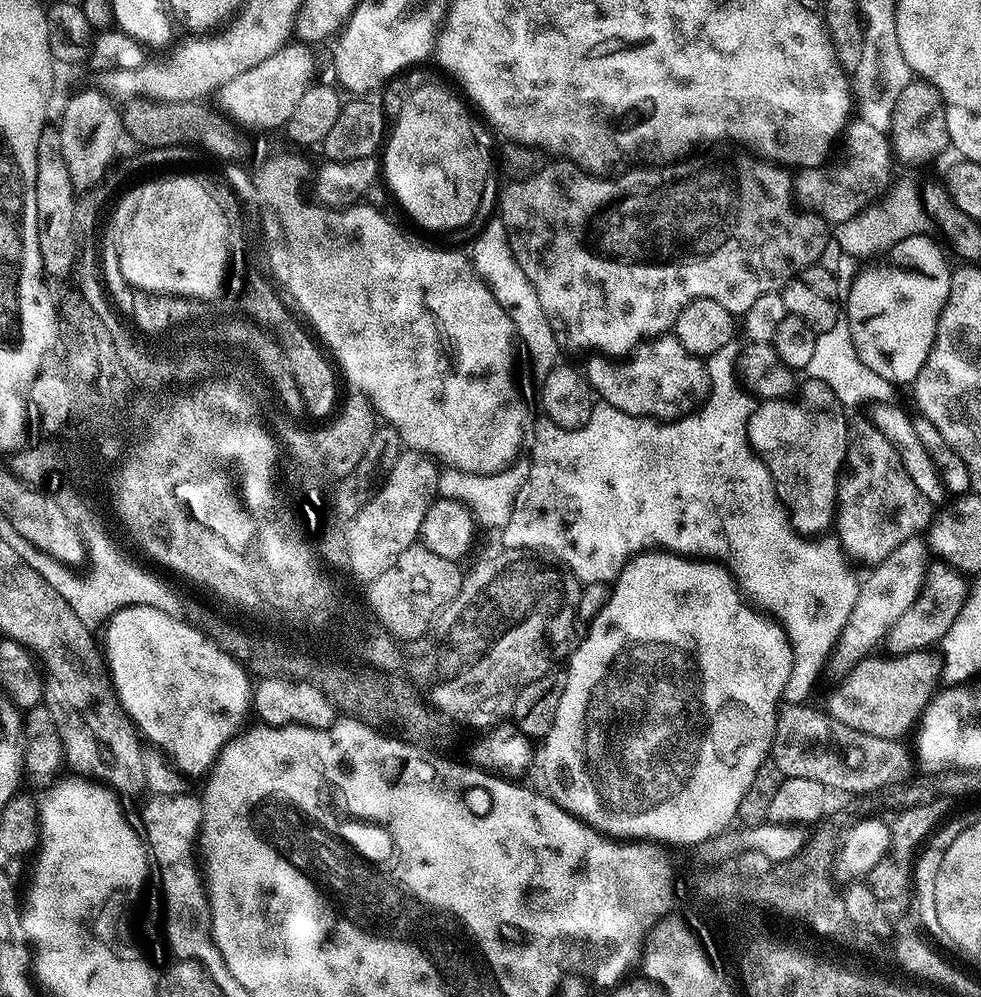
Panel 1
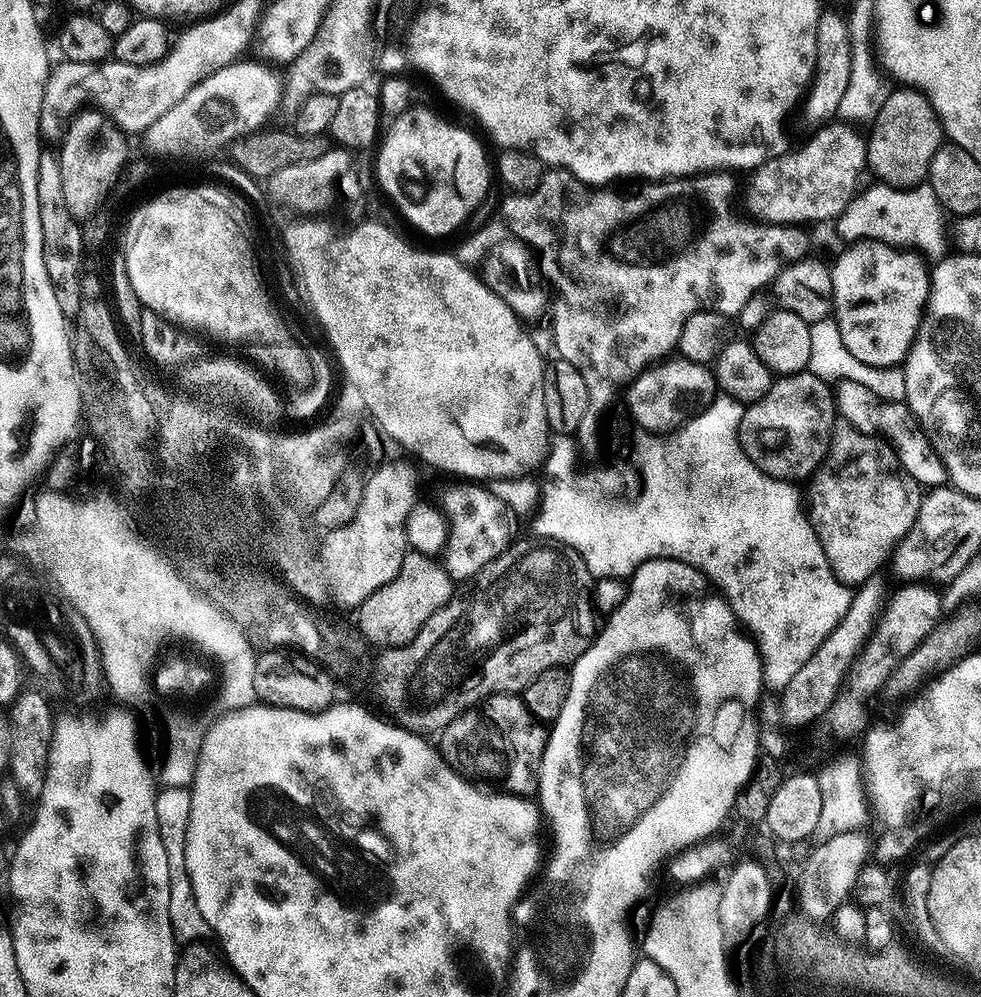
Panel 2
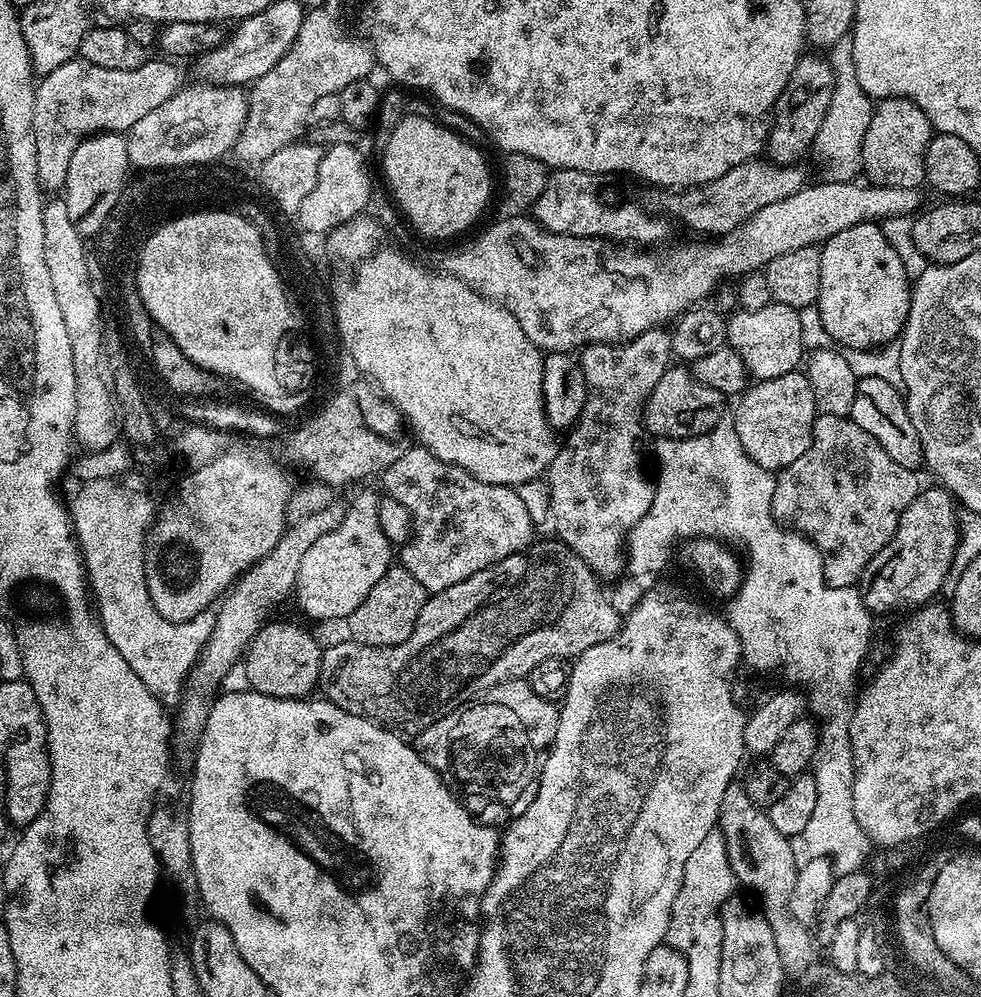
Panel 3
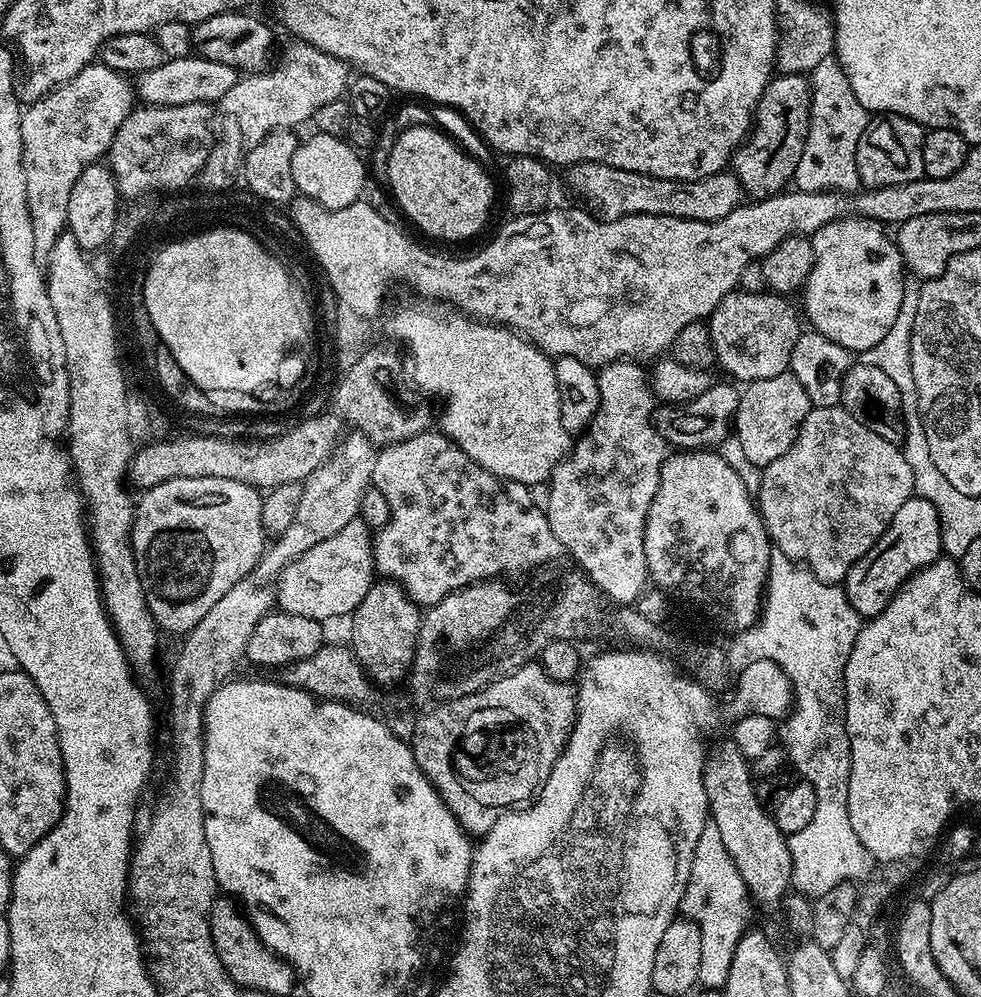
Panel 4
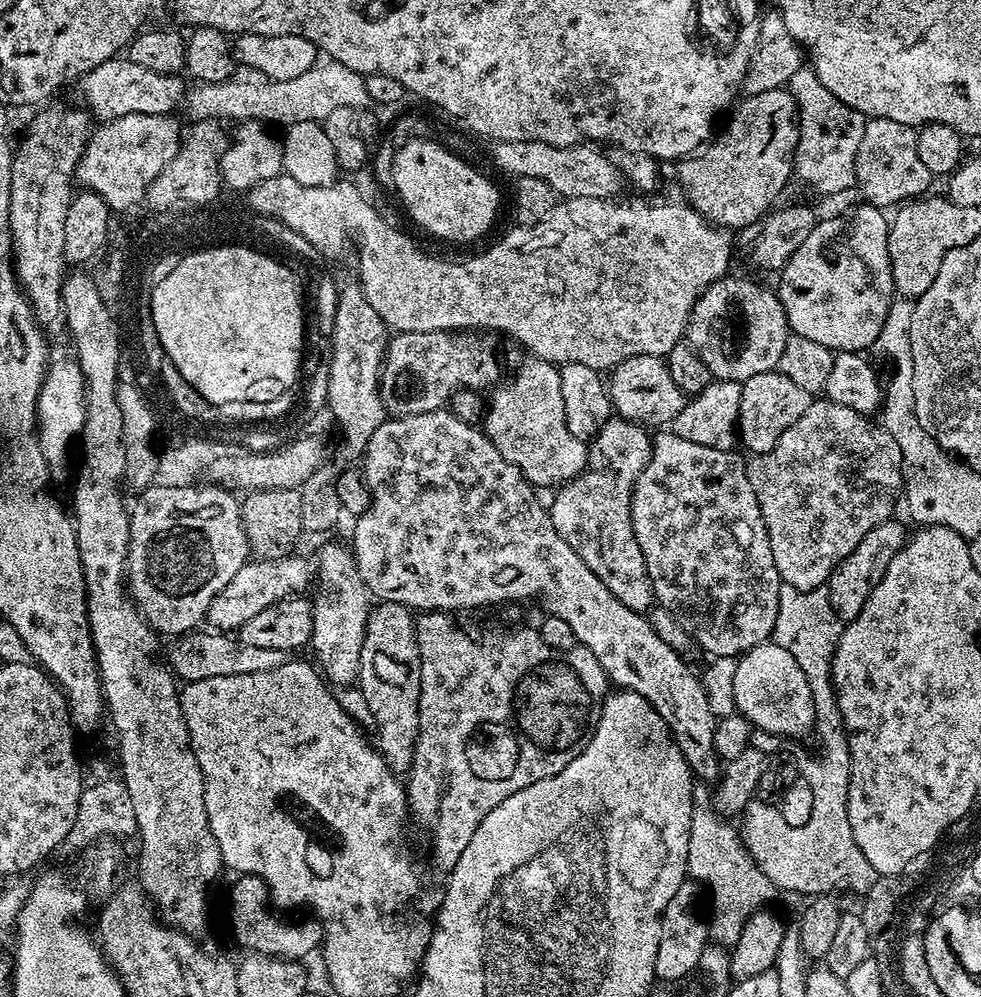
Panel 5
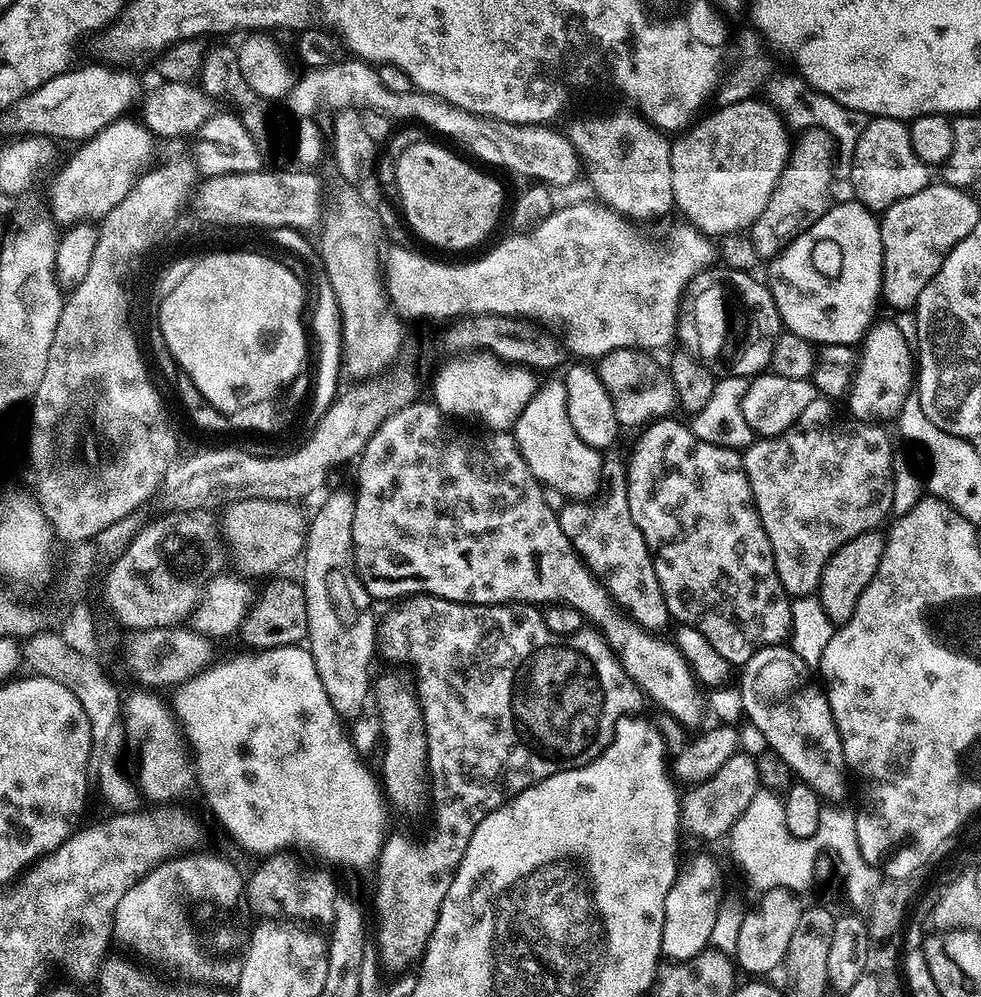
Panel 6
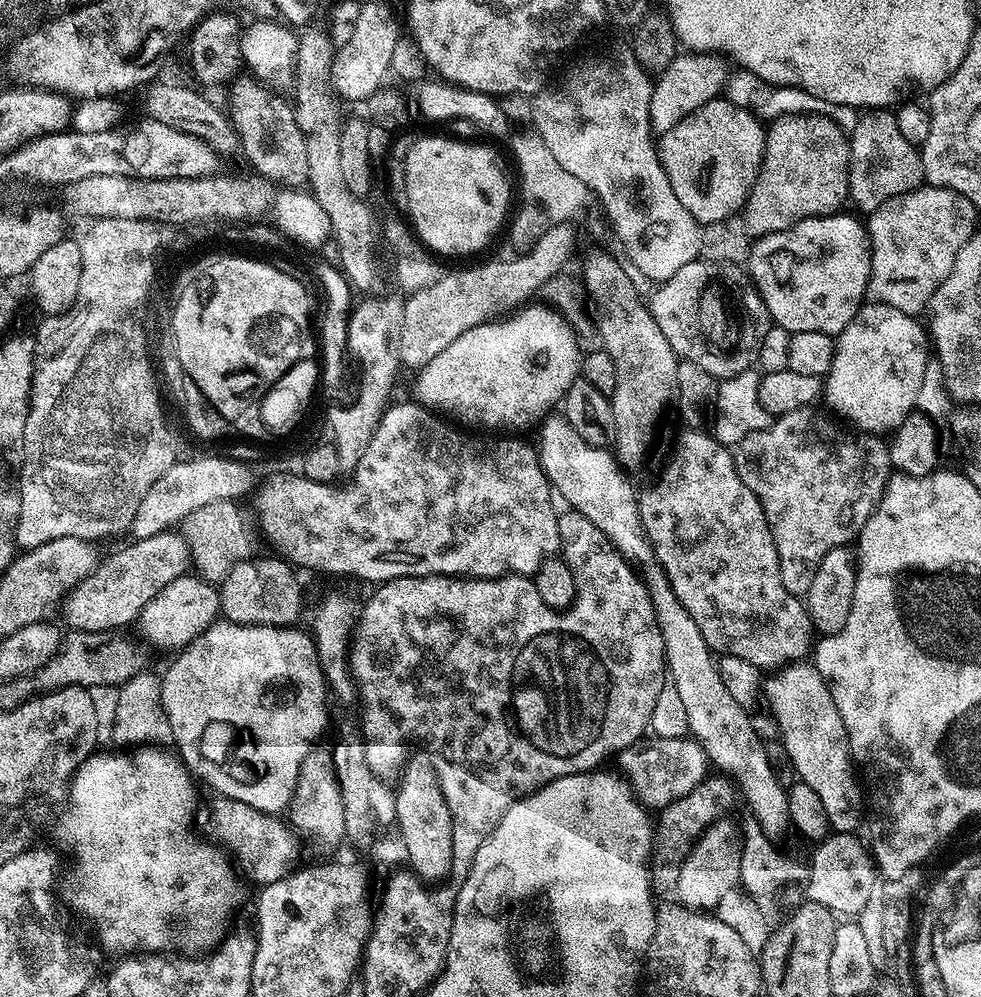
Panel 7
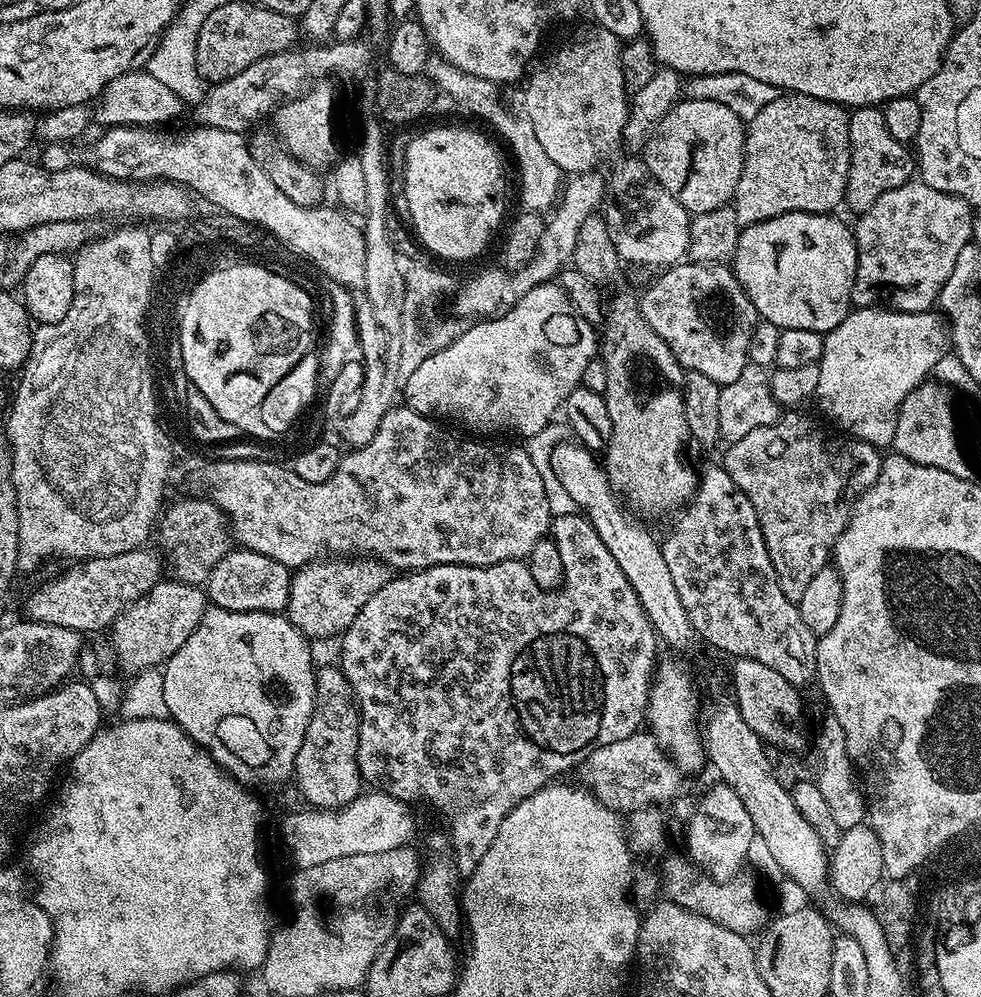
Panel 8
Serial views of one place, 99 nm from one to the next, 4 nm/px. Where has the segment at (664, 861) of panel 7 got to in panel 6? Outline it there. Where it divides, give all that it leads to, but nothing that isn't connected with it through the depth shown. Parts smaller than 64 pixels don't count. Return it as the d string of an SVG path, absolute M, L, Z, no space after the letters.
M738 750L729 760L722 762L722 770L718 770L718 774L714 774L710 778L706 778L706 782L701 784L693 784L687 789L688 793L680 796L680 826L685 833L687 831L692 836L697 836L700 840L716 840L719 836L727 837L735 822L746 806L753 801L757 791L761 789L760 779L758 778L758 766L755 759L751 755Z

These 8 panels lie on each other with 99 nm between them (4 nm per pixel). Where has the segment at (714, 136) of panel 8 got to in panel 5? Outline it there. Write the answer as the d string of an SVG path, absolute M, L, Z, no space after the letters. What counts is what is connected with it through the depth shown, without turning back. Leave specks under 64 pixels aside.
M787 87L744 96L731 109L727 120L728 125L721 136L719 133L695 154L679 161L678 168L680 184L693 210L709 224L733 230L748 228L756 219L759 221L777 203L775 200L787 186L788 179L793 179L792 163L800 125L796 103Z

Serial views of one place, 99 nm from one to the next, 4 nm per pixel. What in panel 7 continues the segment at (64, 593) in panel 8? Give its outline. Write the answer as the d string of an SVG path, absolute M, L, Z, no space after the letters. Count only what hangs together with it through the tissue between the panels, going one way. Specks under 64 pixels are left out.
M169 530L154 534L145 540L129 543L129 548L105 559L71 593L68 604L69 629L78 632L110 632L123 629L123 624L139 621L140 612L159 592L166 590L170 582L189 571L192 555L188 543L179 531Z

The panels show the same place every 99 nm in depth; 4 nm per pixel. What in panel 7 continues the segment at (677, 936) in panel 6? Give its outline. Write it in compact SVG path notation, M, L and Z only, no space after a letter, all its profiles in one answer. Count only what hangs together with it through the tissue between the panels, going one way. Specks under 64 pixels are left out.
M721 818L716 823L710 825L702 833L700 839L696 841L691 854L686 858L686 862L678 874L678 882L674 885L674 893L676 892L674 900L681 907L703 914L711 913L718 906L718 898L721 897L721 893L724 893L725 889L728 889L730 886L740 884L741 833L738 831L737 825L732 825L730 821L731 819Z

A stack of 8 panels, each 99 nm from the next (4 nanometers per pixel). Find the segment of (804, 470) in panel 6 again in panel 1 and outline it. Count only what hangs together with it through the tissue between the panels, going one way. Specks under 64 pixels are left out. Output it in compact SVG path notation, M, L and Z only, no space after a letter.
M868 418L853 419L848 426L848 453L844 458L842 475L836 486L836 506L834 515L834 535L840 541L849 561L857 565L880 564L902 542L919 537L932 523L934 505L918 490L915 480L906 470L898 449L886 440Z

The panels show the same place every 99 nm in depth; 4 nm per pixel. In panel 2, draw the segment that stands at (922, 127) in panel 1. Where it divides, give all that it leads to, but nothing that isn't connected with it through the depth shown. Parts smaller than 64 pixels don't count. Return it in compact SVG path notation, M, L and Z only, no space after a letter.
M896 86L889 91L886 102L882 102L882 110L870 121L868 134L866 132L866 143L868 145L867 167L873 172L875 179L882 184L888 184L894 188L913 188L916 185L925 183L930 170L930 162L934 154L945 143L944 127L940 124L940 119L936 117L936 111L927 96L923 92L916 91L915 88L907 86Z

